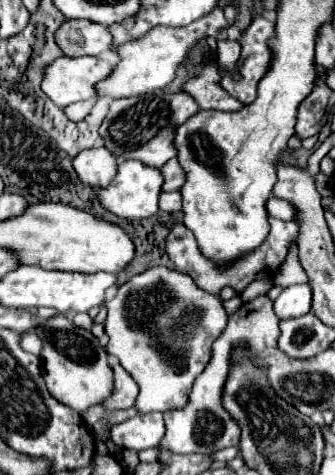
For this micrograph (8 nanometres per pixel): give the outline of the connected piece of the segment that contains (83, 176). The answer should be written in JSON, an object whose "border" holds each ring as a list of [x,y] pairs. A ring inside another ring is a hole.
{"border":[[[91,148],[73,158],[79,182],[91,188],[105,188],[117,174],[117,160],[107,148]]]}

